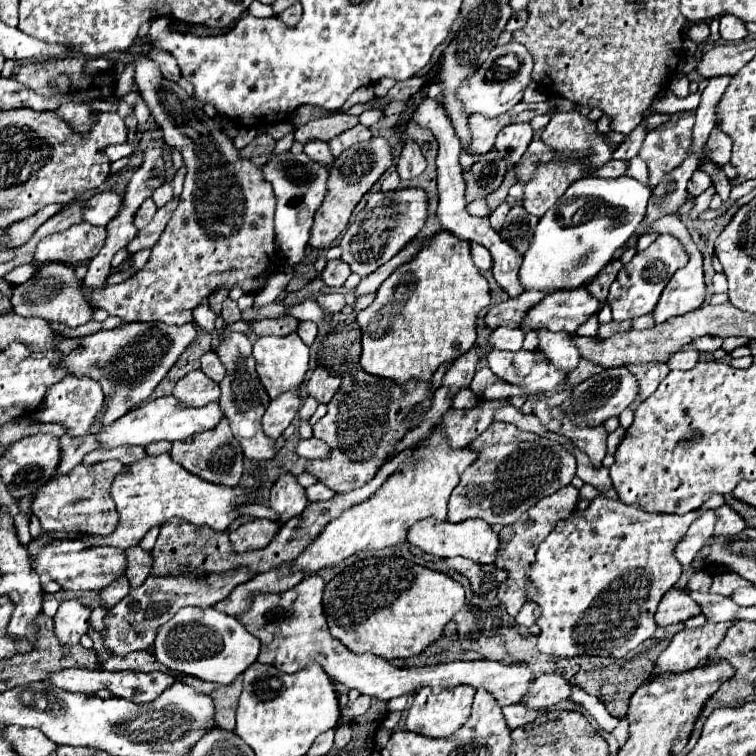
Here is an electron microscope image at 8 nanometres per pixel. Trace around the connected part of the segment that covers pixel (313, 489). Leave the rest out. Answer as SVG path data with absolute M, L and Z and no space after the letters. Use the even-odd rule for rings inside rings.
M314 483L314 485L310 485L310 487L306 489L306 497L308 497L308 501L322 501L322 499L330 499L332 495L334 495L334 491L328 489L328 487L322 485L322 483Z

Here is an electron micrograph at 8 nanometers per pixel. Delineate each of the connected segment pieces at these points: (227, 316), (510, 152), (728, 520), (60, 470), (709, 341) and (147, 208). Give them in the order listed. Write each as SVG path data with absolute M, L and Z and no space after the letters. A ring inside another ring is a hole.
M226 299L224 305L222 305L222 319L224 319L224 323L236 323L236 321L240 321L240 317L242 317L242 313L240 313L236 301Z
M510 123L504 127L498 137L494 147L500 151L500 155L510 163L516 165L522 153L526 151L528 143L532 141L532 127L530 123Z
M722 505L716 513L718 513L718 521L716 521L714 537L732 537L746 527L744 519L738 513L734 513L728 505Z
M62 435L60 437L60 465L56 467L54 477L60 477L68 471L72 471L82 459L84 455L88 455L90 451L94 451L94 439L70 439L70 435Z
M702 336L696 338L691 345L699 352L714 352L722 347L723 339L718 336Z
M146 199L146 201L140 205L140 209L136 211L136 215L134 215L134 225L136 225L138 229L146 227L146 223L152 221L154 213L156 213L156 205L154 205L154 201L152 201L152 199Z

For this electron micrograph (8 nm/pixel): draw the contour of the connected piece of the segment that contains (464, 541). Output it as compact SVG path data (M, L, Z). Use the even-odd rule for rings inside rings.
M434 519L428 521L420 521L414 527L410 527L408 531L408 541L410 545L420 547L424 553L436 555L436 557L468 557L474 563L484 563L484 565L492 565L496 561L498 549L500 549L500 539L498 533L492 531L492 527L482 521L482 519L466 519L462 523L450 523L450 521L442 521L442 523L434 523Z

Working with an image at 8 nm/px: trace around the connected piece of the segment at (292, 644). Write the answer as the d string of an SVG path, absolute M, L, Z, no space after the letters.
M306 575L286 593L256 595L250 611L240 617L240 623L262 641L258 663L274 665L284 673L296 673L302 667L320 663L334 681L382 701L390 701L392 697L400 697L404 693L414 693L420 687L430 687L432 693L440 693L458 685L470 685L474 689L484 687L500 705L514 705L522 701L522 695L532 683L532 671L524 665L502 665L496 661L450 661L434 667L398 669L372 653L354 655L328 631L322 609L324 587L326 583L320 575Z

